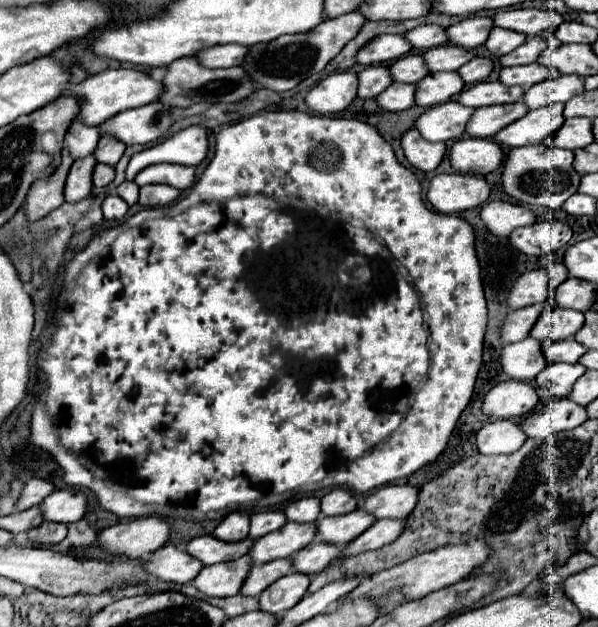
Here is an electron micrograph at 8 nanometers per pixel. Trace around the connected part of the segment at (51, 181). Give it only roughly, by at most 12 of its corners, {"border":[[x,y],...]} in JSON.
{"border":[[62,151],[60,167],[46,181],[32,183],[26,219],[42,219],[64,203],[72,163]]}

